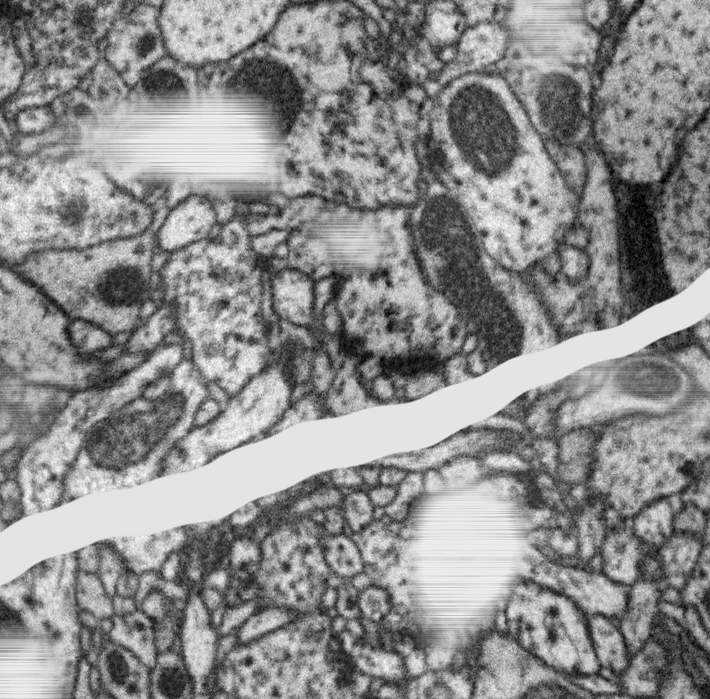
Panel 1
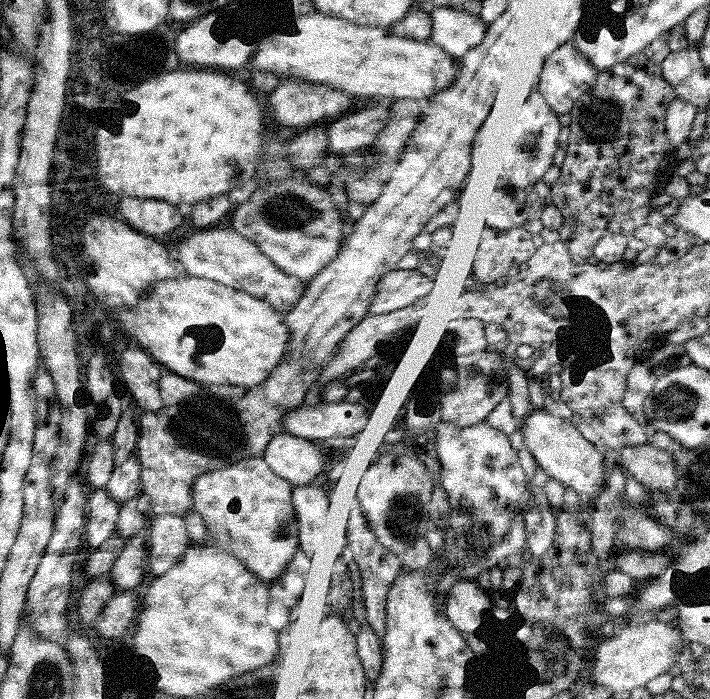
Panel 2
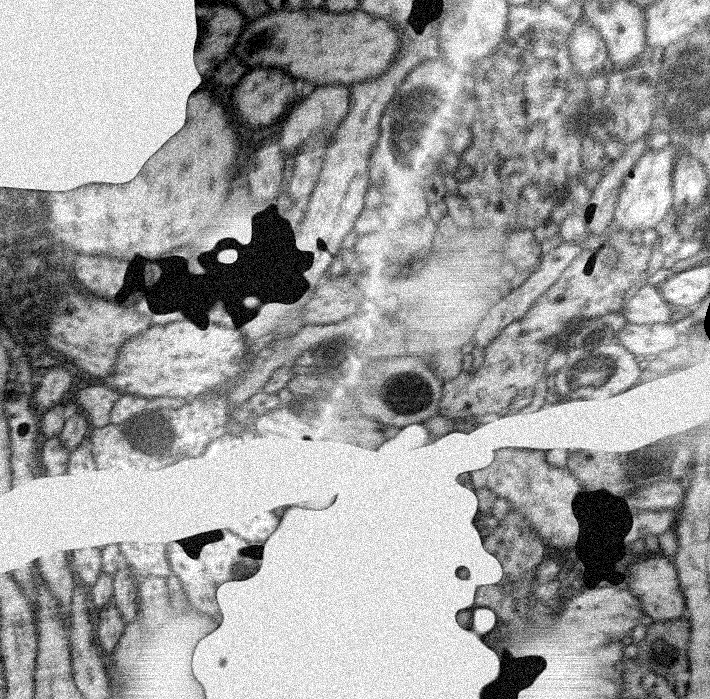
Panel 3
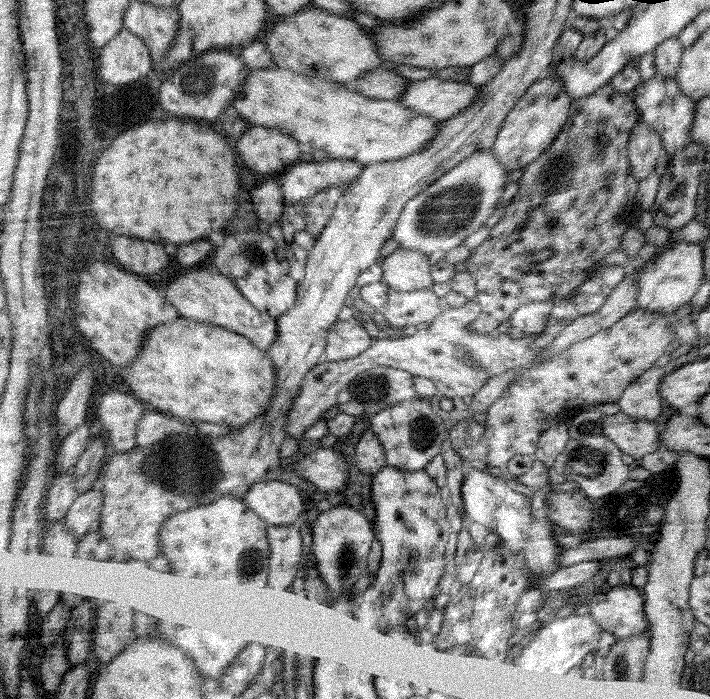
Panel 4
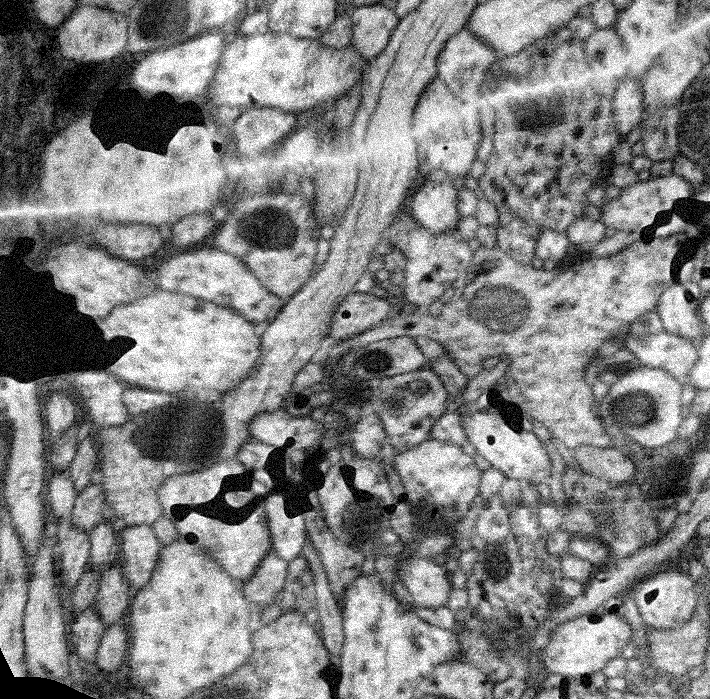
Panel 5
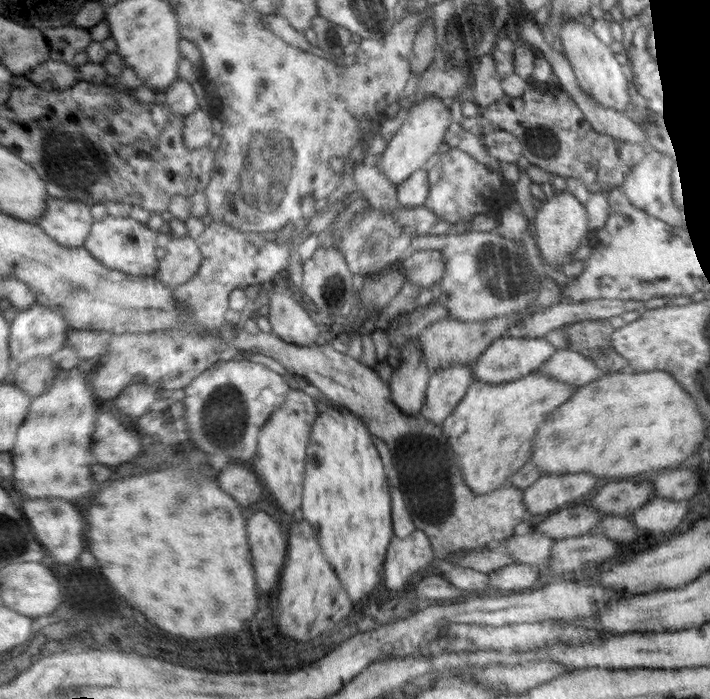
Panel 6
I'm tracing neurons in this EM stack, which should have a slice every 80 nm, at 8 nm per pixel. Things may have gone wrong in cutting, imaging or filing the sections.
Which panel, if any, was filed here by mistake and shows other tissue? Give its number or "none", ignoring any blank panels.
1

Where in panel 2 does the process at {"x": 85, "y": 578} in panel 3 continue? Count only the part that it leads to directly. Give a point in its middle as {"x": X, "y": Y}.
{"x": 104, "y": 514}

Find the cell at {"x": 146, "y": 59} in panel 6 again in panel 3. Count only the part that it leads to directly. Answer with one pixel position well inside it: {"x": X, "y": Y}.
{"x": 645, "y": 199}

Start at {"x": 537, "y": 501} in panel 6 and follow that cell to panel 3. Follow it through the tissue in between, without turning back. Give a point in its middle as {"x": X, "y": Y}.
{"x": 157, "y": 608}

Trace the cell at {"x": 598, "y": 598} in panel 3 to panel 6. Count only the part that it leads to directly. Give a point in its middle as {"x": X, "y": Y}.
{"x": 593, "y": 62}

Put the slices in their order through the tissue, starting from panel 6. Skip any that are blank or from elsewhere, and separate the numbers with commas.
6, 5, 2, 4, 3

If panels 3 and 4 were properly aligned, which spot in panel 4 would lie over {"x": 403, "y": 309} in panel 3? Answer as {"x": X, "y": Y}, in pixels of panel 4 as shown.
{"x": 415, "y": 359}

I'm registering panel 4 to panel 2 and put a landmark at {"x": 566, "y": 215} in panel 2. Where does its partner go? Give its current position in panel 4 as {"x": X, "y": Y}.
{"x": 477, "y": 278}

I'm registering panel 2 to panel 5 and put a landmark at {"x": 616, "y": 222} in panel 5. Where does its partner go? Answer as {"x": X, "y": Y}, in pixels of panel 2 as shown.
{"x": 668, "y": 226}

